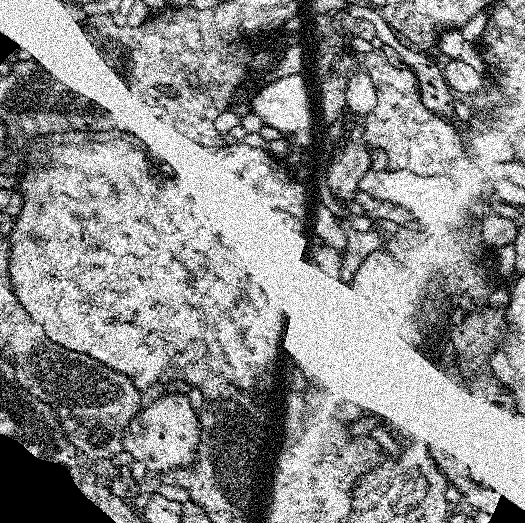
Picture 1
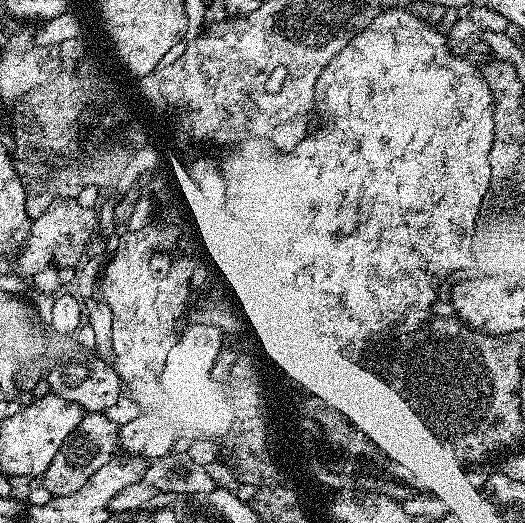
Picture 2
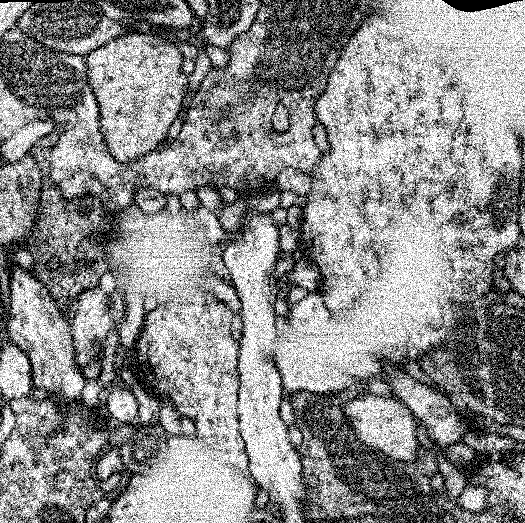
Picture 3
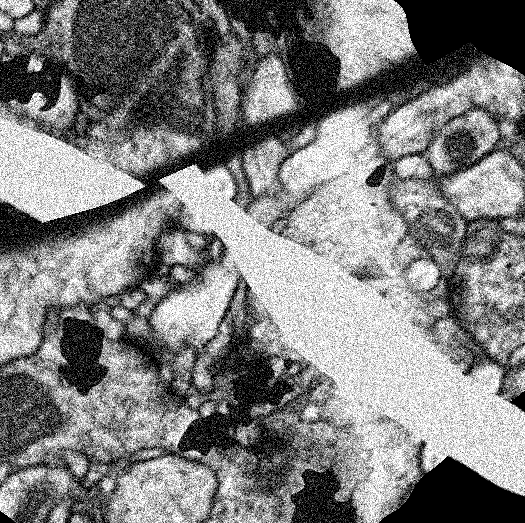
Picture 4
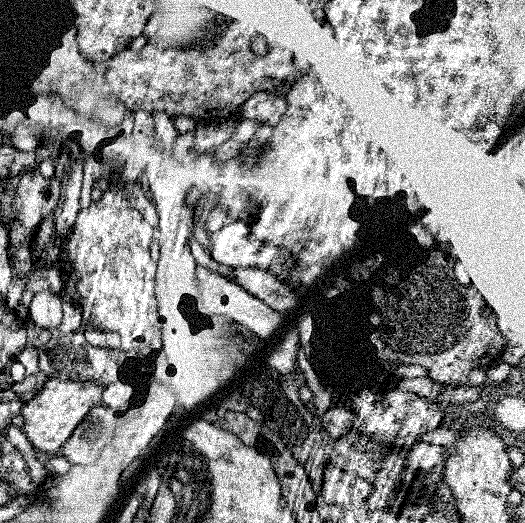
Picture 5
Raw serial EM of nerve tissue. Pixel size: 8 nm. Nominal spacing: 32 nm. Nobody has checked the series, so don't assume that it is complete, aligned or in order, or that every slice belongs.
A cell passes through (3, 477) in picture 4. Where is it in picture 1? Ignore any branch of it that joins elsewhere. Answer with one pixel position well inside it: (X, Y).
(77, 13)

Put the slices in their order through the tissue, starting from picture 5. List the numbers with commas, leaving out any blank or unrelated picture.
5, 3, 4, 2, 1

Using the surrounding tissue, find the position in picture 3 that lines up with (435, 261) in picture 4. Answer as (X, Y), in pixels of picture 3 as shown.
(126, 423)

